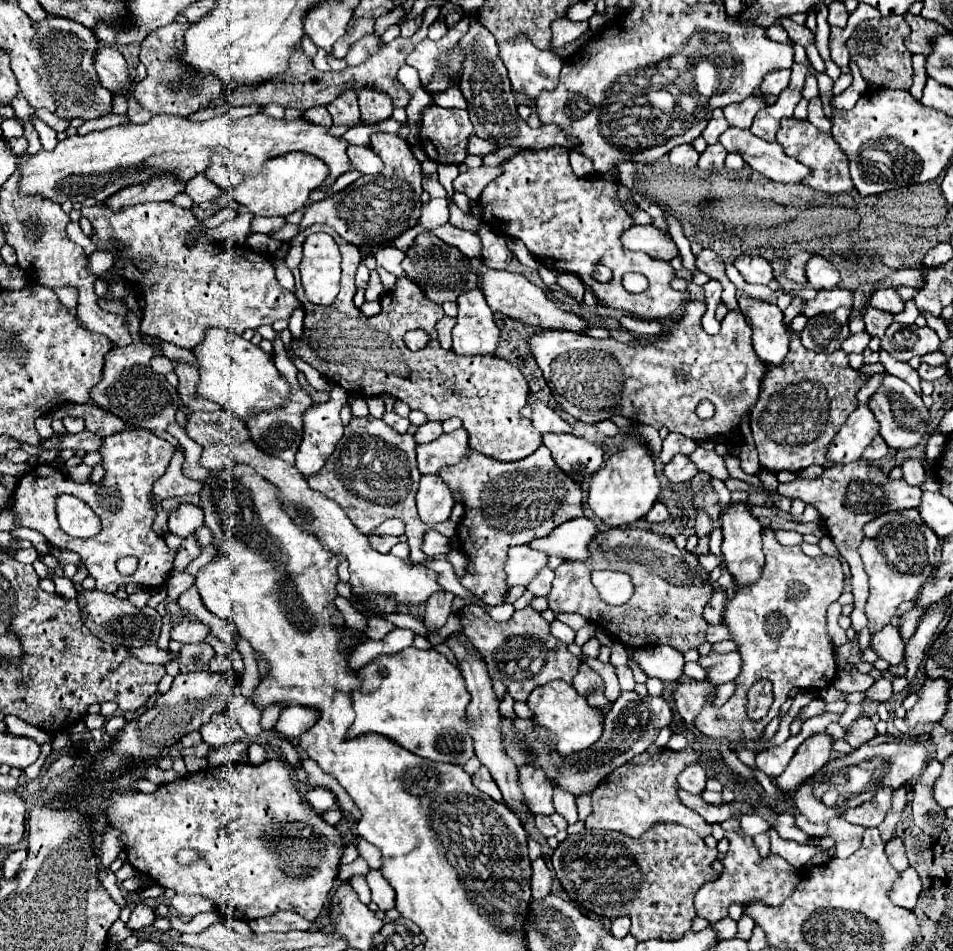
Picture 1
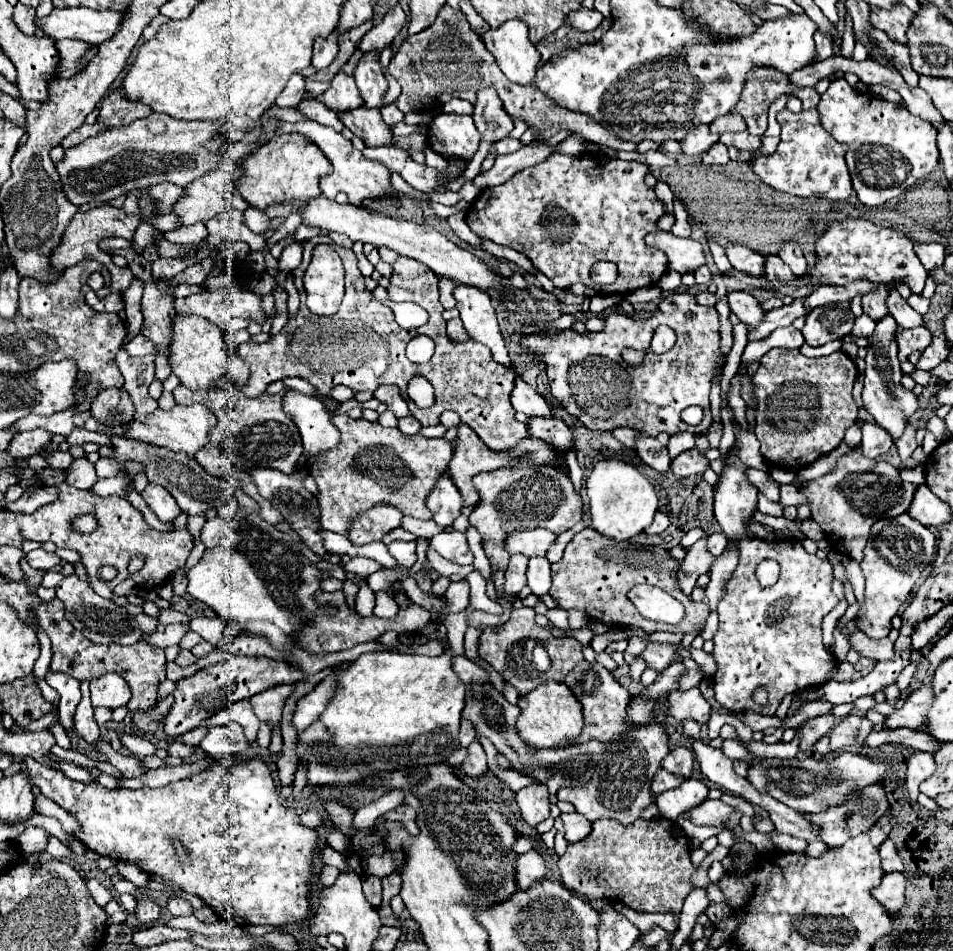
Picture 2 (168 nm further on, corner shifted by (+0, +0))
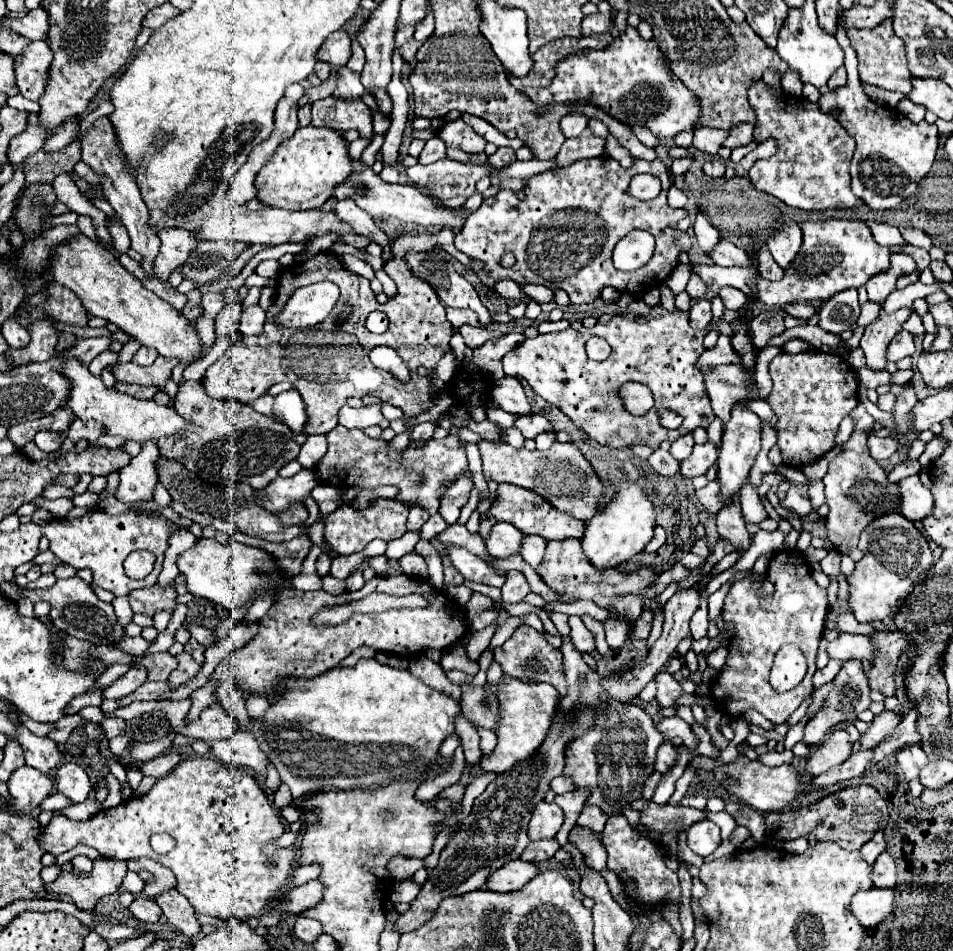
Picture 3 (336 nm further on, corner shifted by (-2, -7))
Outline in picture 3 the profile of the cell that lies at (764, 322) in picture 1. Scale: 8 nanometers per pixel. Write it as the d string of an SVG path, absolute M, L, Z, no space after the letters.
M728 288L728 290L720 290L718 296L722 298L722 302L724 302L724 306L726 306L728 310L740 310L740 308L744 308L746 302L748 302L748 296L746 296L744 292L740 292L740 290L732 290L732 288Z

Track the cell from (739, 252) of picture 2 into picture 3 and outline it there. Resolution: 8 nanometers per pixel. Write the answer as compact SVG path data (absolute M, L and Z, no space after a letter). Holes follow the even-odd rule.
M720 240L720 242L708 254L714 264L718 264L718 266L740 266L740 268L752 266L752 258L746 250L740 250L738 246L734 246L732 242L726 242L726 240ZM720 242L724 242L724 244L720 244Z

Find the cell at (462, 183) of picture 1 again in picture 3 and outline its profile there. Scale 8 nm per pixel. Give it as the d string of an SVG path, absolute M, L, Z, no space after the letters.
M588 128L578 138L568 138L560 152L554 156L556 168L570 166L572 162L584 160L584 158L598 158L604 152L604 140L594 136Z

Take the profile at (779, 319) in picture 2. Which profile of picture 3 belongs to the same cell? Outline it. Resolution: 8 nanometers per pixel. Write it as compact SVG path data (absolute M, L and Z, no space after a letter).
M720 334L718 344L700 356L700 368L704 370L706 366L718 366L718 364L740 364L740 360L742 356L734 350L732 336Z

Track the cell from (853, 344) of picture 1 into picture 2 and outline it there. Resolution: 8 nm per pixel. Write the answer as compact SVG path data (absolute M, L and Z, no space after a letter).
M862 313L860 317L856 317L852 335L846 335L846 337L844 337L844 343L850 343L854 337L868 337L868 335L872 335L874 327L876 327L876 321L870 319L866 313Z

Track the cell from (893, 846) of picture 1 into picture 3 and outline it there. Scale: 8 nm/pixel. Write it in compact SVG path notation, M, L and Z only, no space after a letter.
M882 852L874 862L874 886L876 888L896 886L896 862L888 852Z

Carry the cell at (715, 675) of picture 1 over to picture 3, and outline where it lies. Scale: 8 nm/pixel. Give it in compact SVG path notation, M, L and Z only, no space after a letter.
M658 672L656 684L658 684L656 700L660 706L674 706L674 702L684 694L682 684L670 672Z

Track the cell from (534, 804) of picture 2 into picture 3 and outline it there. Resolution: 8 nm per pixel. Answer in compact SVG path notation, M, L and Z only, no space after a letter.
M540 802L540 806L534 808L532 818L528 822L528 836L530 840L542 840L542 838L554 838L564 822L564 812L554 802Z

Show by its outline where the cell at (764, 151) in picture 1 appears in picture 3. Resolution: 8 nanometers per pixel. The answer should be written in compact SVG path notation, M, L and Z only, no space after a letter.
M744 124L744 126L736 126L736 128L730 132L730 136L726 138L724 146L728 146L728 148L748 146L748 144L752 142L752 138L754 138L752 132L754 132L754 126L748 126L748 124Z

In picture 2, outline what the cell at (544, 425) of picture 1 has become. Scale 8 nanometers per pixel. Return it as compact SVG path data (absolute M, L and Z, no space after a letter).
M516 375L516 379L514 379L514 391L510 393L510 403L516 411L526 413L528 417L550 415L550 407L544 401L544 397L534 387L524 383L520 375Z

